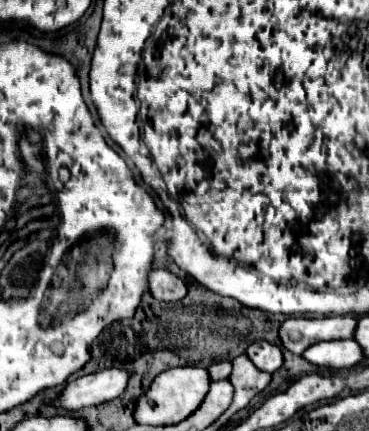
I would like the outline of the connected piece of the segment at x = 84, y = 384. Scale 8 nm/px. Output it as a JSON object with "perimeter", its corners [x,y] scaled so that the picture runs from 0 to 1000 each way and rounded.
{"perimeter":[[[320,856],[244,865],[190,884],[173,898],[173,907],[136,930],[136,940],[179,954],[217,954],[228,944],[314,926],[320,916],[336,912],[341,889],[347,889],[347,865]]]}

